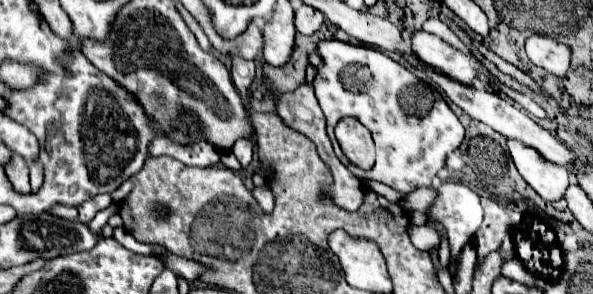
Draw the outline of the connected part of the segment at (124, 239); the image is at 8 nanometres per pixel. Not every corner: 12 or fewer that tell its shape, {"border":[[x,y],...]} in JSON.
{"border":[[124,227],[115,228],[113,238],[138,254],[161,255],[159,244],[138,242]]}

